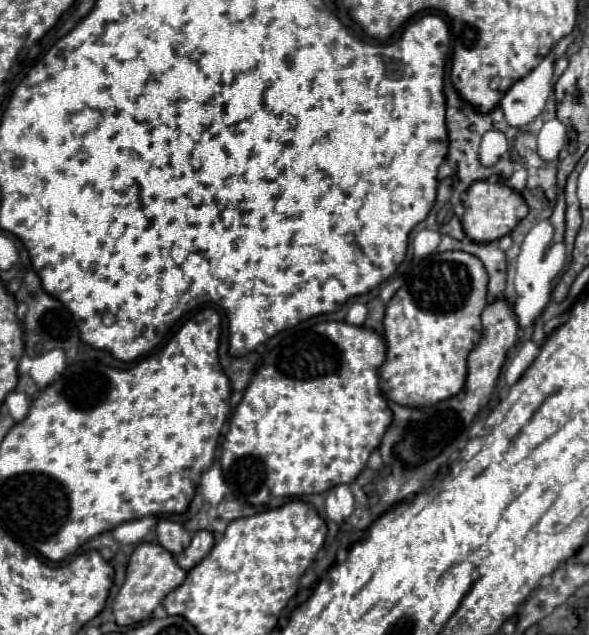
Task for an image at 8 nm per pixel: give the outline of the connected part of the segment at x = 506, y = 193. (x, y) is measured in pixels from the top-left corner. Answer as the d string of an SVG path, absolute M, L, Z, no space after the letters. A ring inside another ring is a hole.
M489 180L475 182L463 196L463 202L465 202L465 198L467 198L467 210L463 214L461 224L463 224L465 234L473 242L479 242L479 244L493 242L493 240L499 240L499 238L511 234L511 230L519 224L519 220L523 220L529 212L523 196L513 192L499 180L497 182L489 182Z

